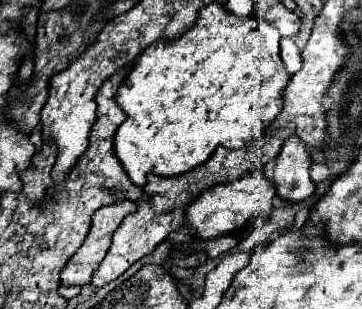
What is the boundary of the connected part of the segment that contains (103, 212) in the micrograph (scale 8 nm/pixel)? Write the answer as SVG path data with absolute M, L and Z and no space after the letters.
M121 200L109 206L101 206L93 214L93 222L83 246L71 256L61 272L63 286L85 286L91 282L95 268L101 264L111 246L111 234L115 232L115 228L119 228L123 218L133 214L135 210L135 202Z

